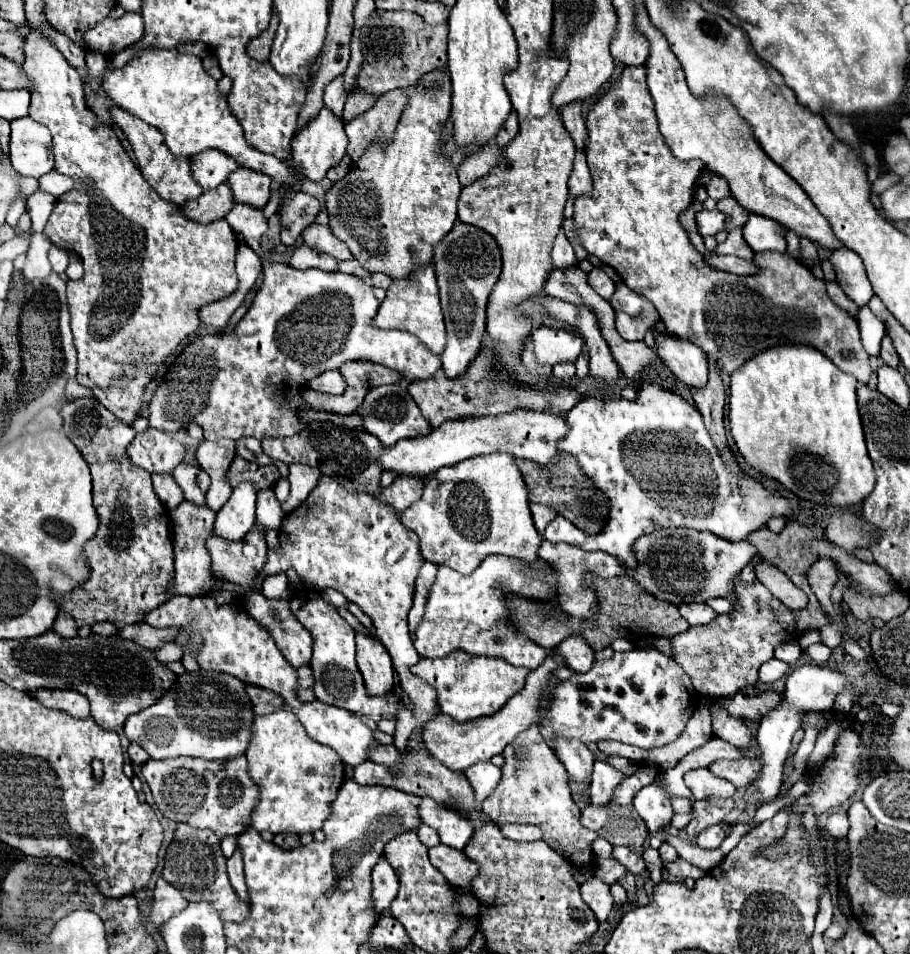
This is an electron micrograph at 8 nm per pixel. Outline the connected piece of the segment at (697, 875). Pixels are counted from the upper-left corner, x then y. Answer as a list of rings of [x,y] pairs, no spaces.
[[[678,858],[676,862],[668,864],[666,868],[668,868],[668,872],[670,872],[672,876],[676,876],[676,878],[694,878],[694,880],[700,880],[700,878],[706,876],[704,870],[698,870],[696,866],[692,866],[690,862],[686,862],[684,858]]]

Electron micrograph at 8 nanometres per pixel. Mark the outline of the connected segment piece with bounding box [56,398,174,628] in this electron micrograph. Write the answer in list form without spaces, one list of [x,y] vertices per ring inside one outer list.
[[[78,398],[68,402],[60,410],[64,418],[64,432],[80,450],[82,458],[86,460],[90,474],[92,474],[92,494],[94,494],[94,508],[98,510],[100,528],[96,536],[86,544],[86,560],[90,564],[90,578],[84,586],[78,586],[70,594],[56,596],[60,608],[74,616],[78,626],[92,626],[94,622],[114,622],[118,628],[126,624],[142,622],[144,616],[158,608],[164,600],[172,598],[166,596],[168,582],[172,582],[174,574],[174,552],[172,552],[172,534],[170,534],[170,512],[160,502],[152,488],[150,472],[140,466],[134,466],[128,458],[128,444],[136,438],[136,430],[130,424],[120,422],[110,410],[106,410],[96,398]]]

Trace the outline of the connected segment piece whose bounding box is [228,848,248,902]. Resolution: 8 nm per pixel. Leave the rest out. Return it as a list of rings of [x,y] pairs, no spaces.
[[[238,848],[228,858],[228,876],[230,876],[230,884],[236,890],[236,894],[240,896],[240,900],[248,902],[248,892],[246,892],[246,882],[244,882],[244,870],[242,870],[242,856],[240,856]]]

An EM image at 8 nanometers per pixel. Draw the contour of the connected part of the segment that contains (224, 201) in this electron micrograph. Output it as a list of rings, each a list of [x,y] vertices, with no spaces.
[[[220,184],[214,190],[206,190],[200,198],[188,200],[180,206],[182,216],[196,220],[200,224],[212,224],[216,220],[222,220],[232,210],[232,192],[226,184]]]

